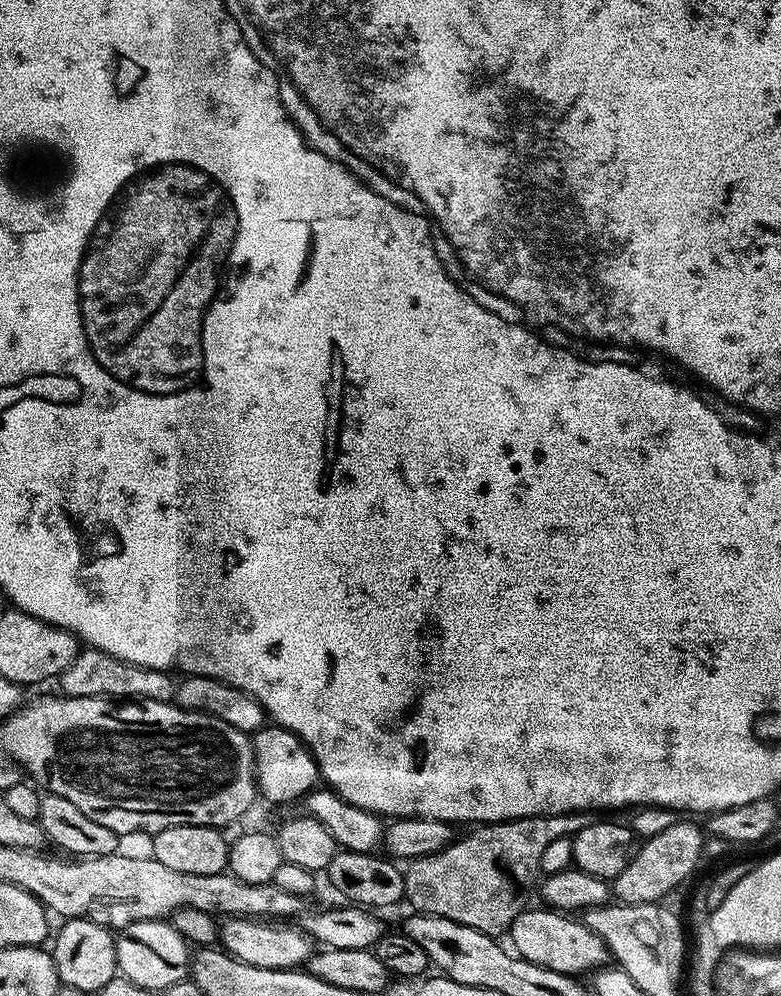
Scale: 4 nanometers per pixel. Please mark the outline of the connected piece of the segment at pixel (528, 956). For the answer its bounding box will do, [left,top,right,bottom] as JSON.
[510,906,610,977]

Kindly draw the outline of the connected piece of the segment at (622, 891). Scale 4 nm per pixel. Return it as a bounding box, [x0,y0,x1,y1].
[614,818,706,904]

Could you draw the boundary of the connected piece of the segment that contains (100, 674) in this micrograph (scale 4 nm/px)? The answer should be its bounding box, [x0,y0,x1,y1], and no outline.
[58,647,177,704]

